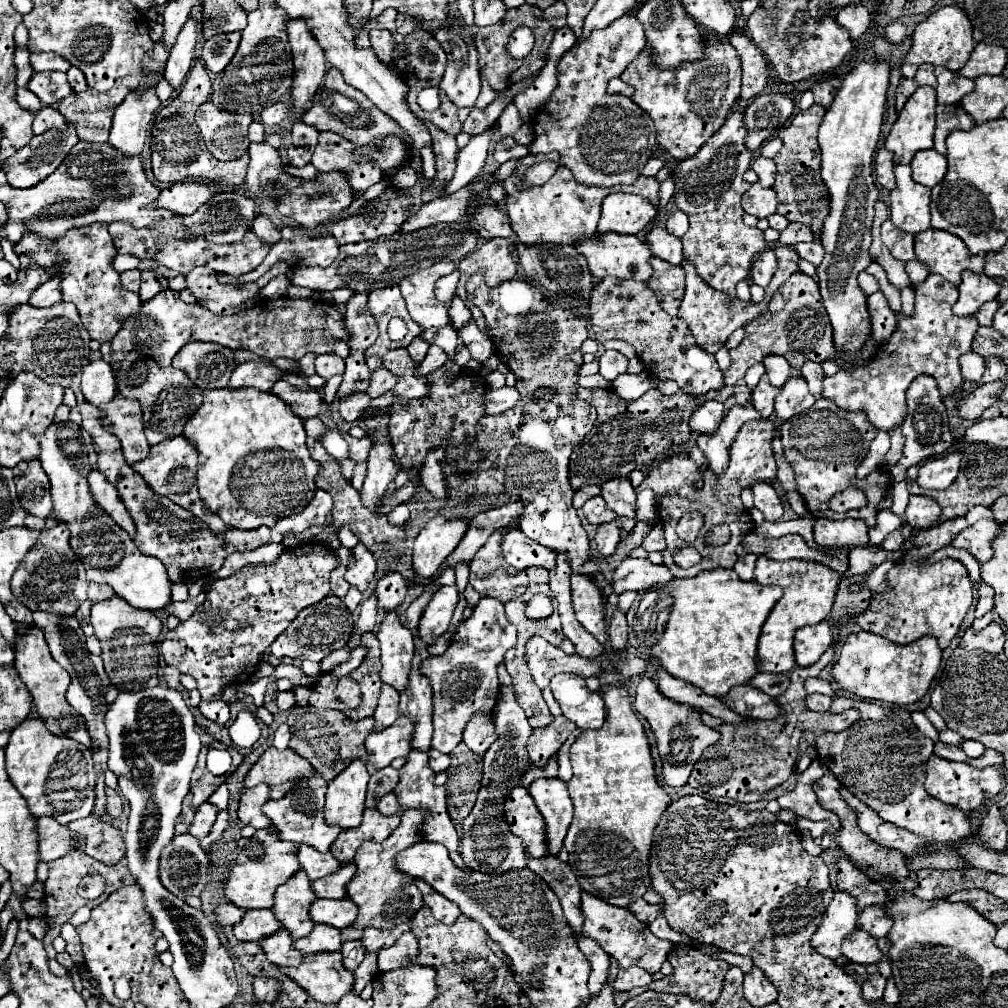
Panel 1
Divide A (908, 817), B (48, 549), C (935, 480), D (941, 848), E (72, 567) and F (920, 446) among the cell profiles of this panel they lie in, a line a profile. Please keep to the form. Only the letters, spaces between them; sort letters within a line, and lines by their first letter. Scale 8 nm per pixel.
A D
B E
C
F

